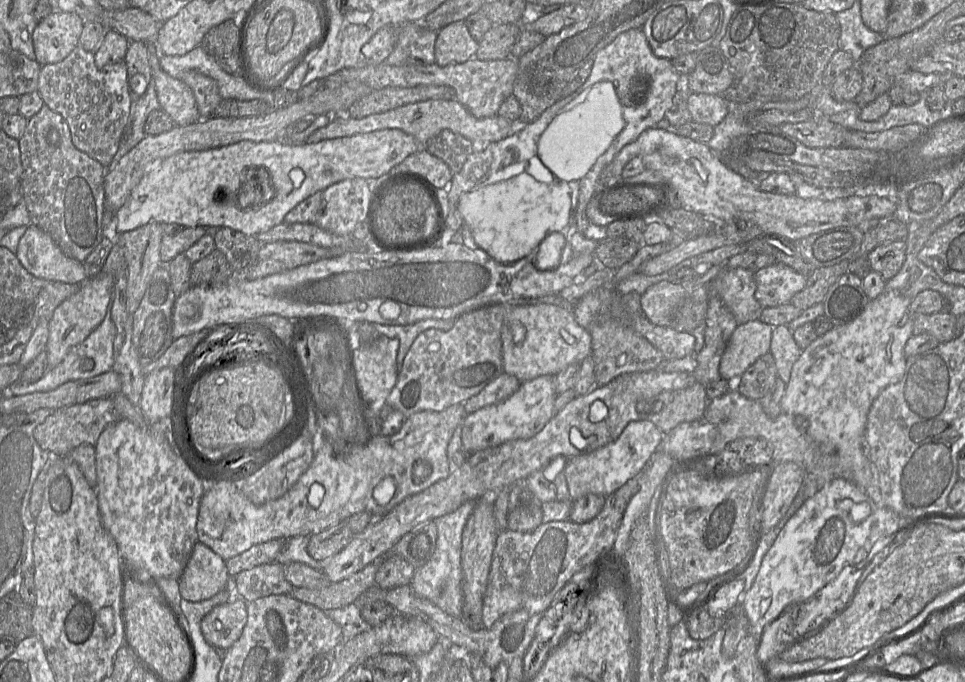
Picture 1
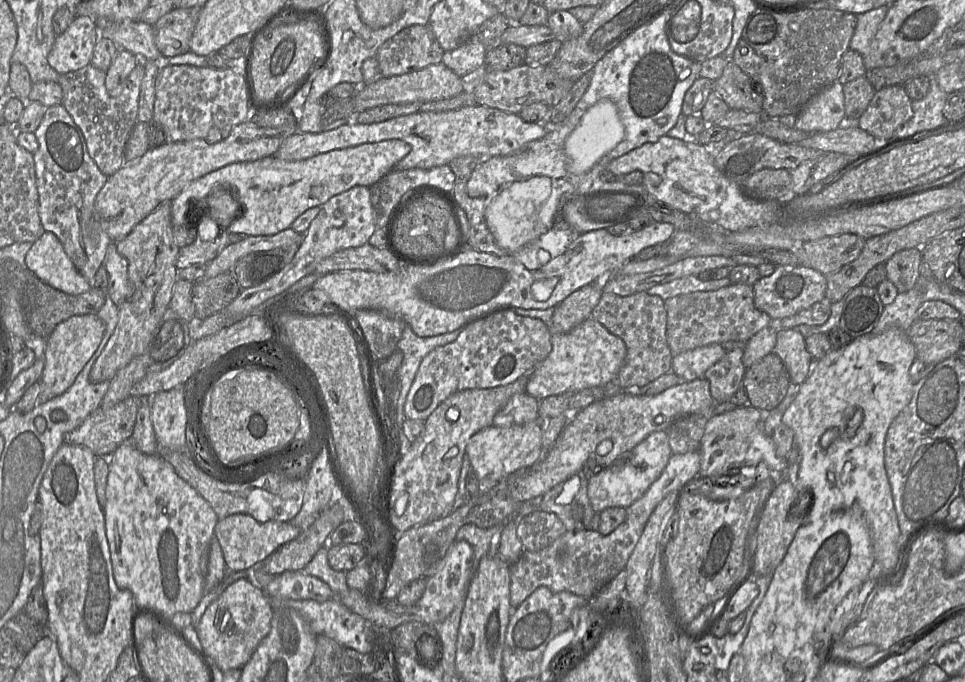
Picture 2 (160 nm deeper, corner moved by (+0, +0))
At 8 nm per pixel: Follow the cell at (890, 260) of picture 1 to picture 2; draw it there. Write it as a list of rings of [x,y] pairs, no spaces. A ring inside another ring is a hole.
[[[911,248],[895,253],[885,263],[887,279],[898,288],[899,293],[913,288],[921,276],[922,260],[921,248]]]

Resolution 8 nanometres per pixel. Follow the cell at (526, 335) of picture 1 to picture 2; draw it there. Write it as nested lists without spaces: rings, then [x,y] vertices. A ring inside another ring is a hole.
[[[591,317],[567,333],[553,333],[552,350],[528,376],[525,391],[539,401],[553,395],[604,386],[615,379],[626,353],[625,343]]]

